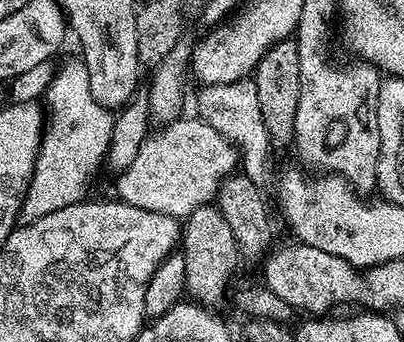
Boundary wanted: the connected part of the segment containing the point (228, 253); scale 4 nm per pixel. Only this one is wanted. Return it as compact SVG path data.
M217 205L198 207L188 216L180 231L180 251L186 256L186 289L189 298L211 309L217 308L217 303L225 299L227 302L232 287L230 278L240 264L240 256L236 237L232 237L232 229L228 229L228 221L224 221Z

